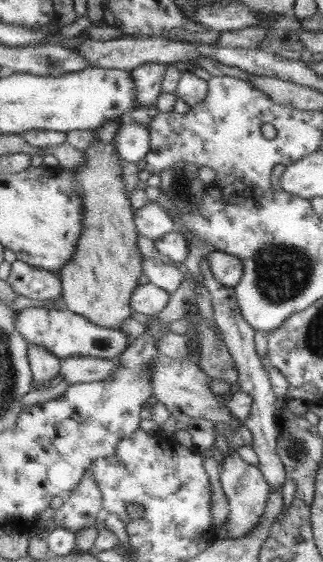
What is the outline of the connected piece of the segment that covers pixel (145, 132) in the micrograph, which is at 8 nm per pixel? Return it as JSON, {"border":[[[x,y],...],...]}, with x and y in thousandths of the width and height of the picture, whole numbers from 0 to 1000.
{"border":[[[396,210],[372,226],[372,240],[359,247],[372,276],[418,292],[452,283],[452,276],[471,265],[471,242],[461,226],[427,219],[427,215]]]}

